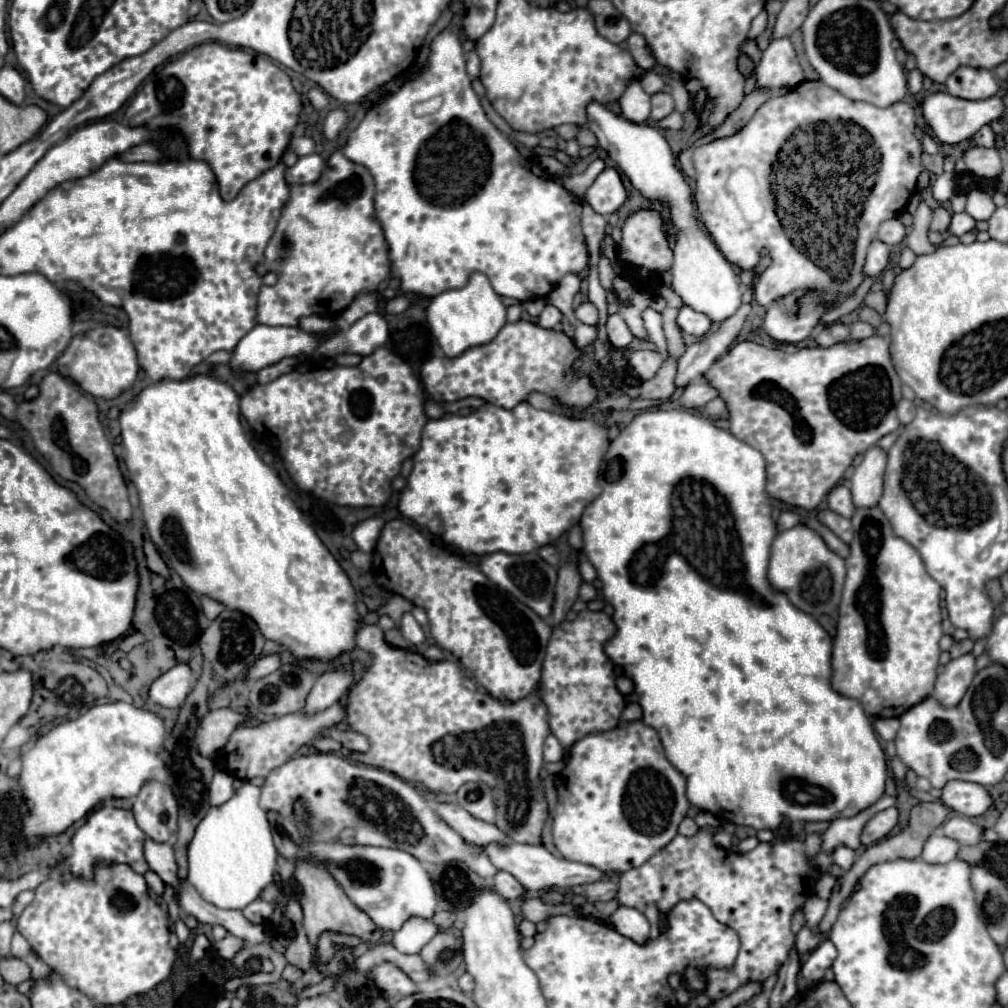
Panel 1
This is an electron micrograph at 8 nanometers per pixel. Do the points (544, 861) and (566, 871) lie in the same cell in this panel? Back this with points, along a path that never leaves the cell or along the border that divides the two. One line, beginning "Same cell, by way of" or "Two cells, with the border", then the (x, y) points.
Same cell, by way of (553, 870)

